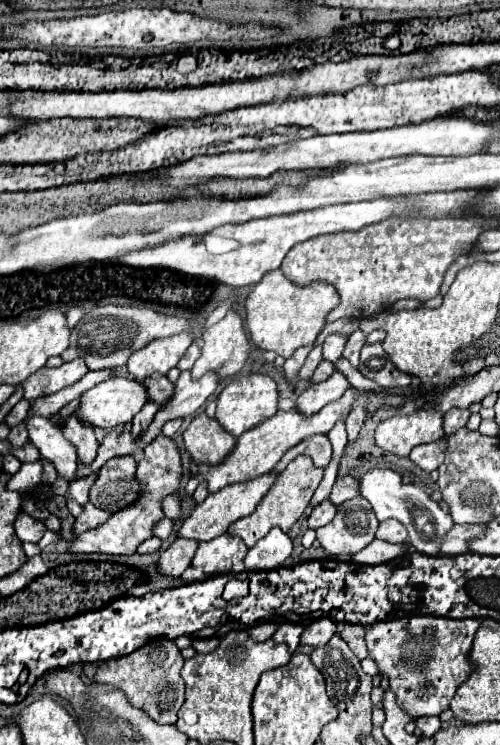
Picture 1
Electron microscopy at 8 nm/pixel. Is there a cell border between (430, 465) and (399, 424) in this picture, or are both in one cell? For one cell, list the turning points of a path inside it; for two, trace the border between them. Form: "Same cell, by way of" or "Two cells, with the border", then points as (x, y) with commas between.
Two cells, with the border (409, 458), (410, 453), (418, 445), (433, 443), (434, 441), (439, 441), (440, 439), (442, 439), (442, 437), (446, 437)

